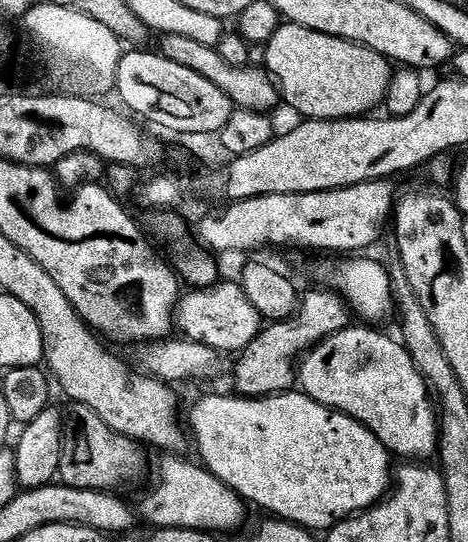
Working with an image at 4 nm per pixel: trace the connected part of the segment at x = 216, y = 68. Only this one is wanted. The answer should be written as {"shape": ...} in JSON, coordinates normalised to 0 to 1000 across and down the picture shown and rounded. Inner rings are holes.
{"shape":[[[353,61],[342,66],[338,92],[353,105],[395,124],[423,131],[438,146],[449,146],[470,166],[487,175],[489,186],[504,199],[532,201],[541,207],[573,207],[600,186],[598,166],[581,140],[560,124],[511,124],[485,116],[479,105],[453,83],[429,81],[425,76],[391,68],[387,63]]]}

